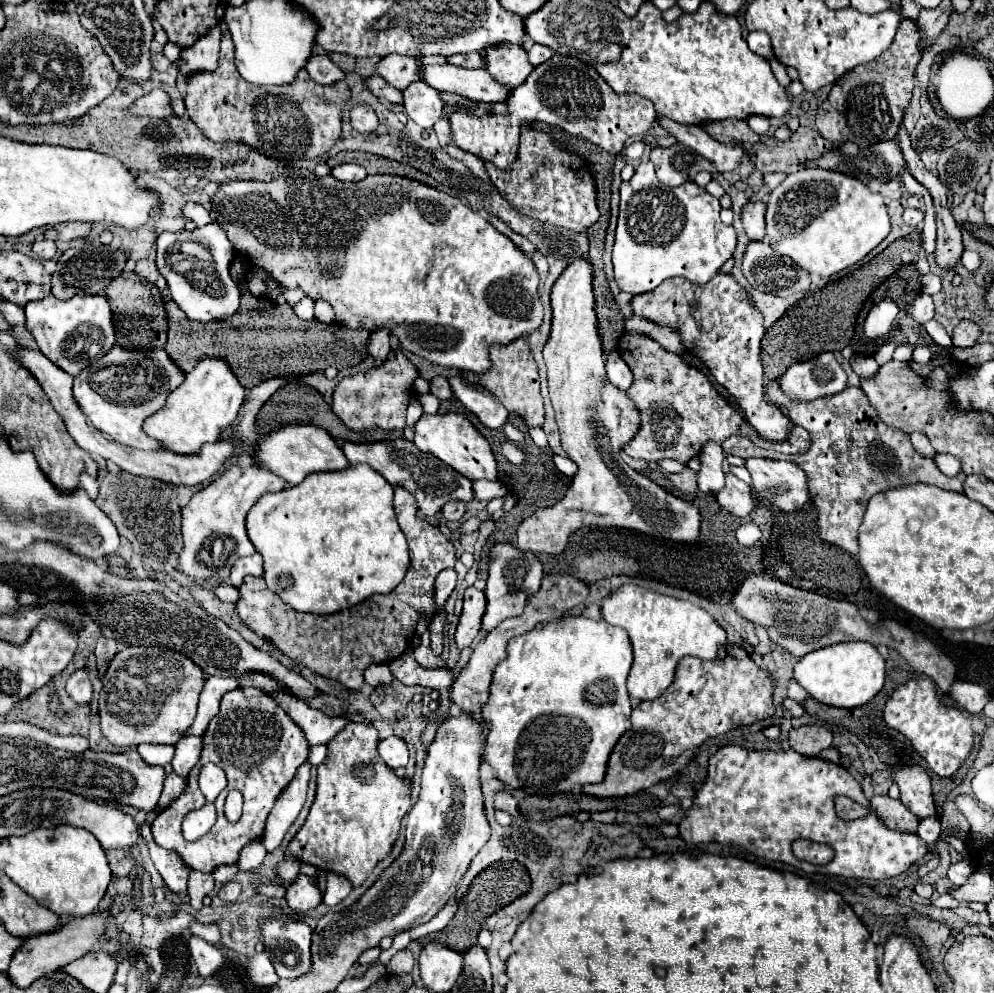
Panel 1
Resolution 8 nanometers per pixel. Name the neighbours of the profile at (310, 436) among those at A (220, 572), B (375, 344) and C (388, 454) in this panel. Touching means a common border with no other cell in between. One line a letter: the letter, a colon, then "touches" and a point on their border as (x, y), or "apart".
A: touches (271, 471)
B: apart
C: touches (344, 453)

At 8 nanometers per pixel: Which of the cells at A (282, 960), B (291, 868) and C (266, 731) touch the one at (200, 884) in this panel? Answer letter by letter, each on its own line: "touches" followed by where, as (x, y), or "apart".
A: apart
B: apart
C: touches (201, 871)

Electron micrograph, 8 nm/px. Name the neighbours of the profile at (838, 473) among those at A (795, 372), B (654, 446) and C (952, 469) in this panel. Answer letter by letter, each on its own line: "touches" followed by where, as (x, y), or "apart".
A: touches (806, 400)
B: touches (773, 449)
C: touches (942, 471)

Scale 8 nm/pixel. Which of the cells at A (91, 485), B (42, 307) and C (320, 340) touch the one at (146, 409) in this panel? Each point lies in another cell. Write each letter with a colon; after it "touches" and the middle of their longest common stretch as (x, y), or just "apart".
A: apart
B: touches (94, 362)
C: touches (174, 360)

